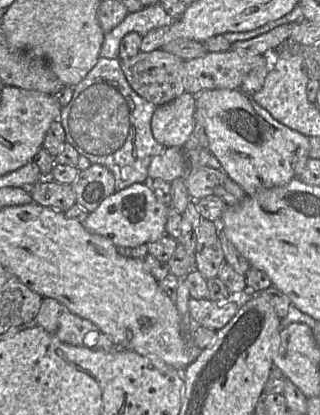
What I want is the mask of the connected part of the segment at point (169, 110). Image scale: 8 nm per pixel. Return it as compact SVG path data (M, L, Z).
M189 92L157 106L151 118L155 140L165 148L182 148L193 132L195 111L195 95Z

